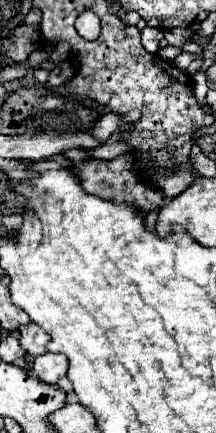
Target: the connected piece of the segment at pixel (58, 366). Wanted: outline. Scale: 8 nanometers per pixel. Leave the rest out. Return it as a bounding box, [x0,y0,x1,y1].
[33,352,69,386]

